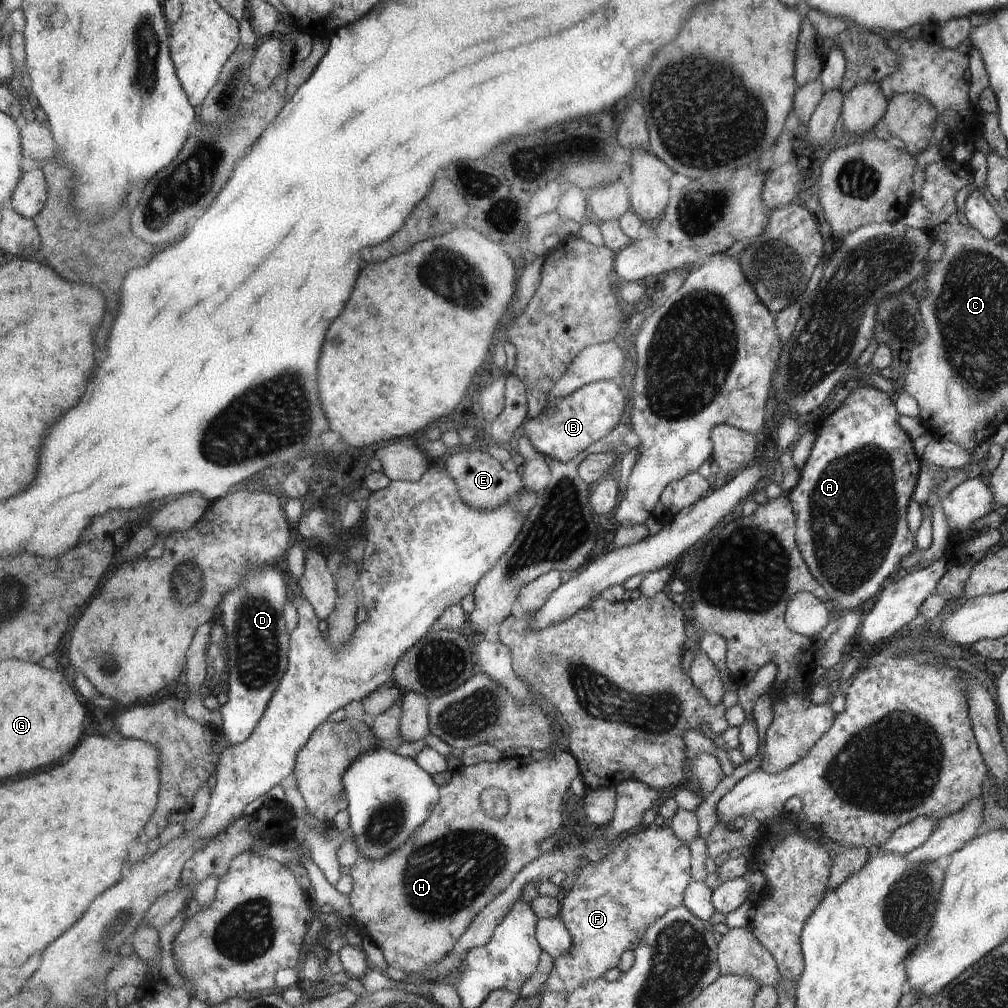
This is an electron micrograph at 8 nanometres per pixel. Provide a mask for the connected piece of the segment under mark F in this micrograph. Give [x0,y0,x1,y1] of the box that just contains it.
[544,826,691,999]

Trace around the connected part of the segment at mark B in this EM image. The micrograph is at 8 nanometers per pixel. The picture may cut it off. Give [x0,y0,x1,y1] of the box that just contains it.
[523,380,628,463]

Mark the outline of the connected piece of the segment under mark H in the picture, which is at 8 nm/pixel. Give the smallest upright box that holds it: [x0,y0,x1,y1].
[349,750,581,974]

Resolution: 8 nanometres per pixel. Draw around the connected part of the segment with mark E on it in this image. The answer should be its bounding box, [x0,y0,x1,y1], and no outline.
[440,447,526,508]

